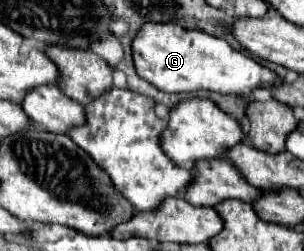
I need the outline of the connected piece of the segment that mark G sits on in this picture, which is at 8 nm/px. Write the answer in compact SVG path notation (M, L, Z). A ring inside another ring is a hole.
M172 23L142 25L132 39L132 59L136 73L166 93L190 93L210 89L218 93L232 93L248 97L260 83L274 83L278 77L262 67L252 57L234 51L224 39L212 37L204 31L186 31Z

